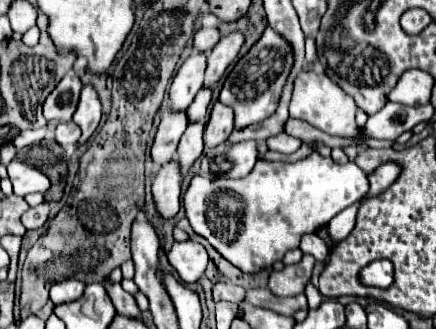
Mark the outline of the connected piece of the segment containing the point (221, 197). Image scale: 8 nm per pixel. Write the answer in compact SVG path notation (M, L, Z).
M312 151L308 157L298 159L294 163L284 161L262 161L258 159L256 167L244 179L218 179L208 181L206 177L196 175L184 193L184 209L192 229L204 237L224 259L228 259L234 267L244 273L258 273L264 267L272 267L272 263L282 261L284 253L296 249L300 237L304 233L314 233L320 227L328 225L334 215L350 207L352 203L366 197L370 189L366 173L352 161L346 165L338 165L332 157L322 157Z

